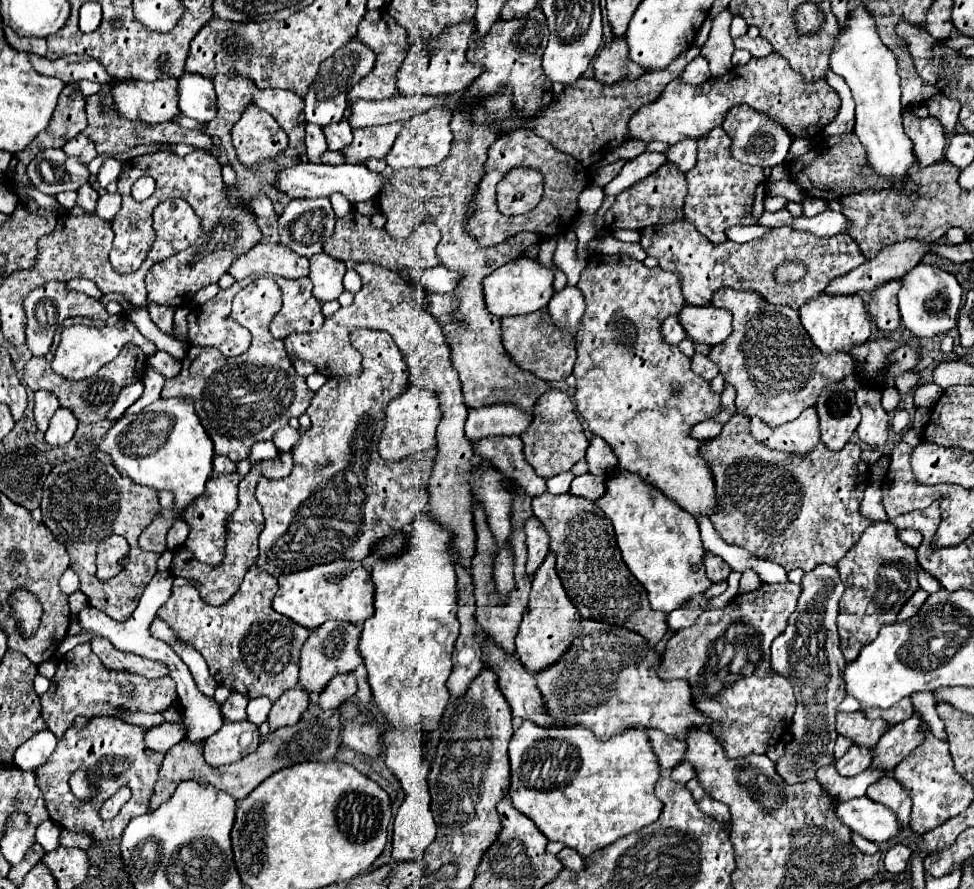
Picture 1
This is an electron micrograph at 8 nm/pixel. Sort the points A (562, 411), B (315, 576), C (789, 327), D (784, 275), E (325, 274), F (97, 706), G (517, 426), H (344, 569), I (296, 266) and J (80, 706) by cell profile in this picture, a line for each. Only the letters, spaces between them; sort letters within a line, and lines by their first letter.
A
B H
C
D
E
F J
G
I

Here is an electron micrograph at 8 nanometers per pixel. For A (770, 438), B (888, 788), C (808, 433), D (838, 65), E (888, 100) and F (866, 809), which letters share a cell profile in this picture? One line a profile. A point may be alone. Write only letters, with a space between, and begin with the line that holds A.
A C
B
D E
F

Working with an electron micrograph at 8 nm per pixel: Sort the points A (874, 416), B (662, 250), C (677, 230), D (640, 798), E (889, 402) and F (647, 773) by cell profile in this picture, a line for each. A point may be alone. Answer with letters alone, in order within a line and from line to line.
A
B C
D F
E

